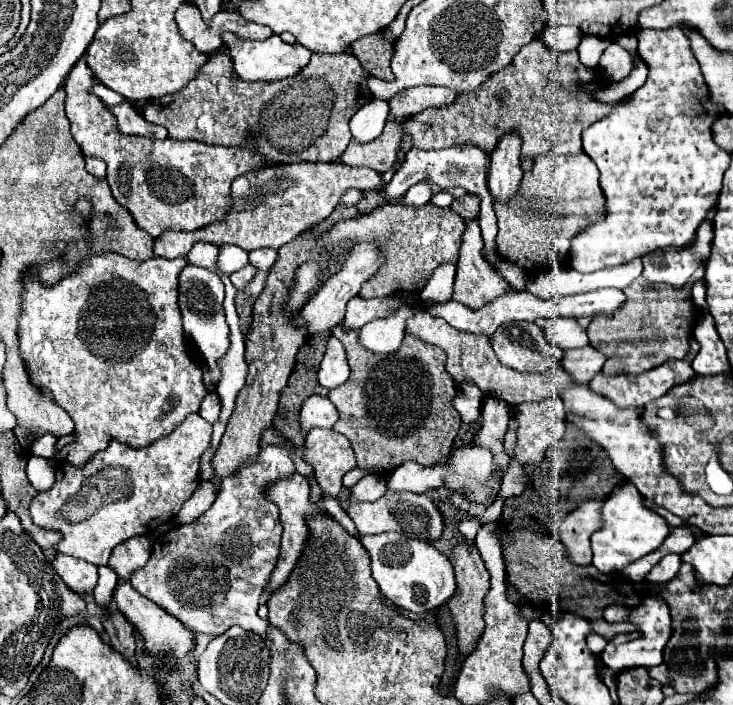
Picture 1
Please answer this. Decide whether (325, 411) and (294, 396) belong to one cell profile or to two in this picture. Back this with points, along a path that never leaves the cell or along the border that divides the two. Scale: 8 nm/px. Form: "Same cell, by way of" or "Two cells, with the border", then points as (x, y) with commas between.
Two cells, with the border (306, 434), (304, 434), (301, 431), (299, 419), (303, 403), (311, 395), (314, 394), (328, 396)

